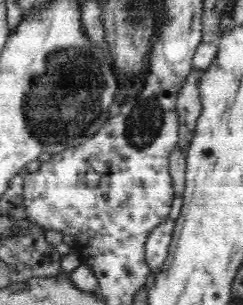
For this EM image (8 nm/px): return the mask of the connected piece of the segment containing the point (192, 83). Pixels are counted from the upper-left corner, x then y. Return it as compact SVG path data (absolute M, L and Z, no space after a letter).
M193 68L193 71L185 78L186 82L182 85L177 96L176 110L180 123L178 145L184 151L189 148L194 130L196 130L195 123L202 112L202 101L200 101L200 93L198 93L198 84L200 84L202 76L204 76L203 70Z

